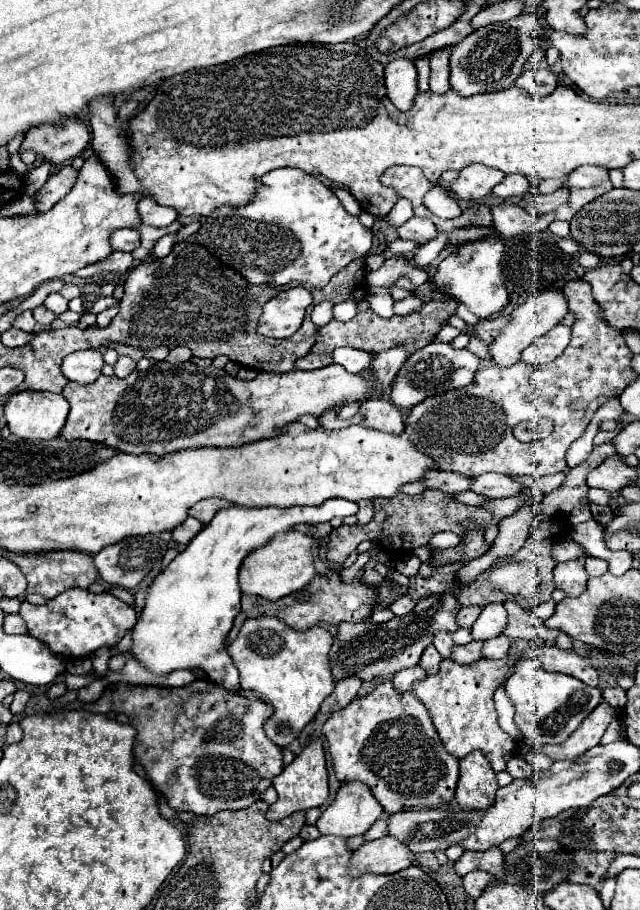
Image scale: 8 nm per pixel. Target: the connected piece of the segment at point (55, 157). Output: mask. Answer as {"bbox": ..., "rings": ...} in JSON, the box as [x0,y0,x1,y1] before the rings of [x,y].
{"bbox":[20,119,90,165],"rings":[[[80,119],[64,123],[64,127],[34,127],[20,145],[20,153],[34,151],[52,165],[62,165],[80,155],[90,141],[88,129]]]}

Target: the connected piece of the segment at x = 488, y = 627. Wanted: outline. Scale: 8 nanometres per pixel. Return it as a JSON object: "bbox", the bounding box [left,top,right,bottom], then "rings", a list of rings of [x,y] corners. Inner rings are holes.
{"bbox":[472,603,506,639],"rings":[[[490,603],[482,609],[480,617],[476,619],[476,623],[472,625],[472,637],[474,639],[492,639],[492,637],[498,637],[504,627],[506,627],[506,609],[502,607],[502,603]]]}

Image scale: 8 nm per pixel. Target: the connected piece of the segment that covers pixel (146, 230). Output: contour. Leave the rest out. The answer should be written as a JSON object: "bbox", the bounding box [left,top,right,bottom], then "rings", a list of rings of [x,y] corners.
{"bbox":[132,221,180,261],"rings":[[[174,221],[174,223],[170,223],[168,227],[162,227],[162,229],[158,229],[158,227],[150,227],[150,225],[146,225],[146,223],[140,223],[136,229],[140,231],[142,243],[140,243],[140,247],[138,247],[132,255],[134,255],[134,259],[142,261],[142,259],[152,251],[154,243],[156,243],[162,235],[166,235],[166,233],[176,233],[176,231],[180,229],[180,223]]]}

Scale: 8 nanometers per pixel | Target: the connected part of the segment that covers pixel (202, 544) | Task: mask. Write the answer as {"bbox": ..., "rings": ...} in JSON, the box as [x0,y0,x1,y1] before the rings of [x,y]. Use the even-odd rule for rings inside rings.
{"bbox":[132,499,358,691],"rings":[[[330,499],[318,507],[288,507],[288,509],[278,509],[278,507],[264,507],[264,509],[242,509],[236,505],[230,505],[226,509],[216,511],[214,519],[202,527],[202,531],[190,541],[190,545],[176,555],[176,559],[166,567],[164,573],[160,573],[152,585],[150,593],[146,595],[146,605],[144,611],[134,625],[134,645],[132,645],[132,655],[152,673],[166,675],[174,669],[194,669],[200,667],[208,673],[208,677],[222,687],[228,687],[228,691],[238,691],[240,681],[238,681],[238,671],[228,659],[228,653],[224,649],[224,639],[228,631],[234,625],[234,617],[240,613],[240,589],[238,589],[238,567],[242,561],[254,551],[264,547],[274,535],[284,533],[294,529],[300,523],[324,523],[332,521],[334,517],[348,517],[358,511],[358,505],[346,499]]]}

